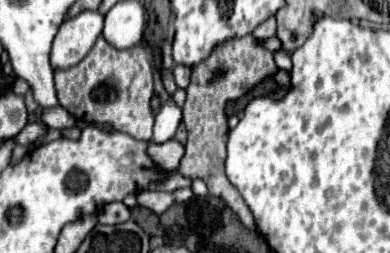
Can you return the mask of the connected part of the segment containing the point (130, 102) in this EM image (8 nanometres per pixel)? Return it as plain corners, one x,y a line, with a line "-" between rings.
99,36
95,46
77,66
55,70
55,88
61,106
77,120
85,120
89,124
111,124
113,130
125,132
135,140
151,140
154,125
151,112
153,70
147,50
141,44
117,50

